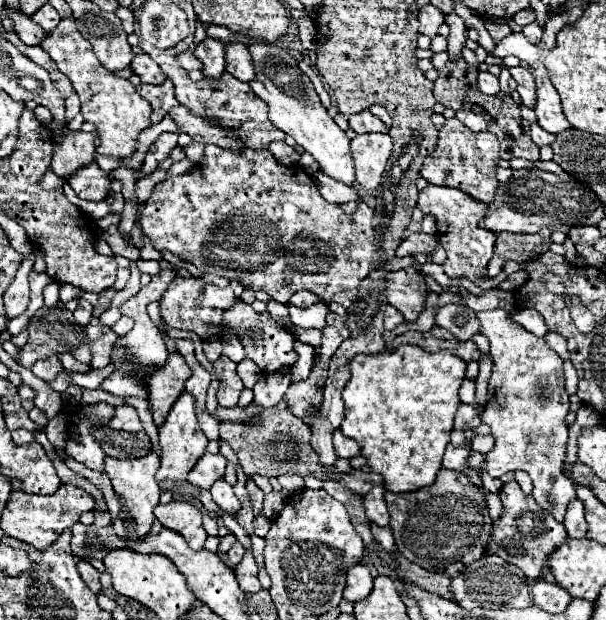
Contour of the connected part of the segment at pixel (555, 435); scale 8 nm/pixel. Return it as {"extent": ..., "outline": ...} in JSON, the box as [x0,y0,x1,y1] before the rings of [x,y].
{"extent":[477,308,575,520],"outline":[[[495,308],[477,312],[481,322],[481,334],[485,334],[491,342],[491,356],[493,356],[493,374],[489,378],[489,394],[487,406],[481,412],[481,422],[491,426],[491,434],[495,438],[495,446],[487,452],[487,474],[501,478],[507,472],[525,470],[533,480],[533,498],[537,504],[551,512],[553,518],[563,520],[569,502],[575,496],[575,484],[571,478],[563,476],[561,466],[565,458],[565,444],[567,444],[567,426],[565,416],[569,412],[569,394],[565,392],[563,384],[563,360],[557,356],[555,350],[547,346],[543,338],[533,336],[523,326],[509,318],[509,312]]]}

